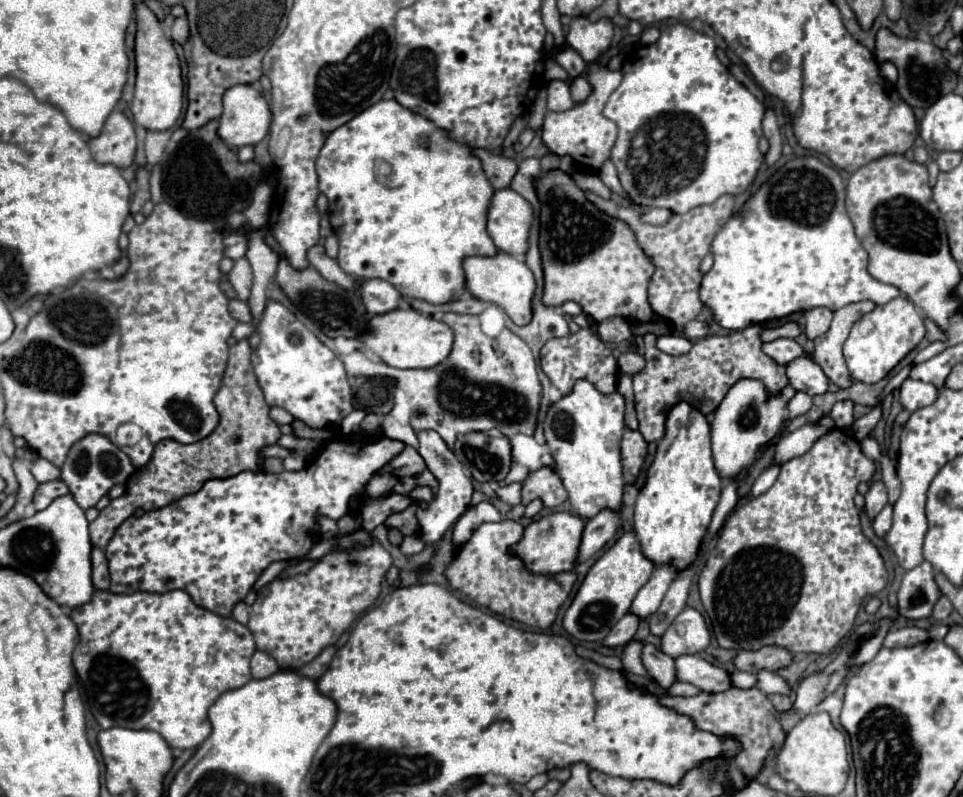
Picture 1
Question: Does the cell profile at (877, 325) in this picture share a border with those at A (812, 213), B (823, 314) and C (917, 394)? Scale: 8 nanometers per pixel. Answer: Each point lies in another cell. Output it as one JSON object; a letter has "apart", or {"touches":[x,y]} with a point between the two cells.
{"A":{"touches":[887,302]},"B":"apart","C":"apart"}

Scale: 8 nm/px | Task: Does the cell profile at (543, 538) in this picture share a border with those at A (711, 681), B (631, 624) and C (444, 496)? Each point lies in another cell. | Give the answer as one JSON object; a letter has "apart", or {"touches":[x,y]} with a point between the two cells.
{"A":"apart","B":"apart","C":"apart"}

